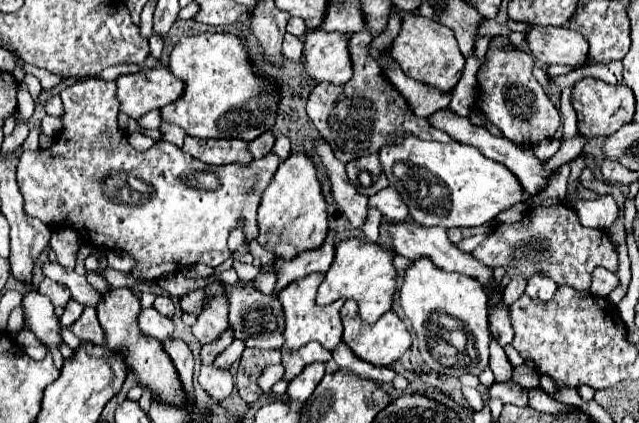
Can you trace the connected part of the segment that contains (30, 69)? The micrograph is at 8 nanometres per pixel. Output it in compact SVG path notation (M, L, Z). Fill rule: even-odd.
M23 62L23 70L25 73L37 76L39 82L41 82L41 86L43 86L43 90L51 90L51 88L55 88L55 86L59 86L59 84L63 84L63 82L67 80L67 78L63 78L63 76L57 76L57 74L53 74L53 72L47 72L47 70L43 70L43 68L37 68L25 62Z

